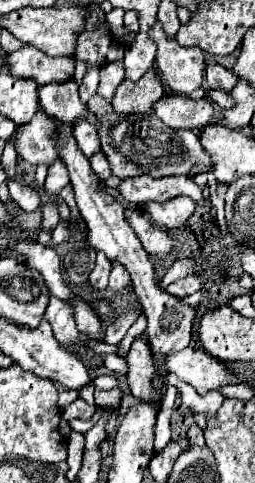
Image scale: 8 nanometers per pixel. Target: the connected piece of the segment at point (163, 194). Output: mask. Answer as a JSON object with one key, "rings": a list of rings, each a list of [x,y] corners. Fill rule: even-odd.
{"rings":[[[190,176],[126,178],[120,184],[120,194],[126,202],[136,202],[136,204],[146,204],[150,200],[164,202],[166,198],[176,198],[176,196],[190,196],[196,204],[202,204],[204,200],[202,188],[196,186]]]}

